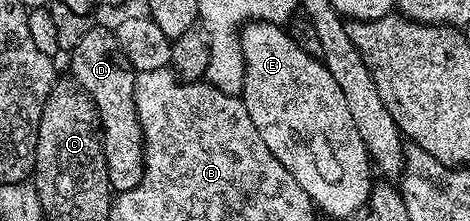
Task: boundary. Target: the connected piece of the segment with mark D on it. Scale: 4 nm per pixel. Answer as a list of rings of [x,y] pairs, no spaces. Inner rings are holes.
[[[102,24],[92,26],[89,32],[85,32],[85,36],[81,36],[81,41],[69,51],[69,58],[71,58],[70,77],[75,79],[77,85],[91,97],[93,104],[99,109],[99,129],[105,152],[105,168],[109,172],[109,184],[112,191],[121,194],[129,192],[137,188],[137,184],[141,184],[143,179],[143,129],[135,111],[135,97],[133,96],[136,71],[132,70],[125,60],[115,39],[114,29],[107,27],[106,30]]]

